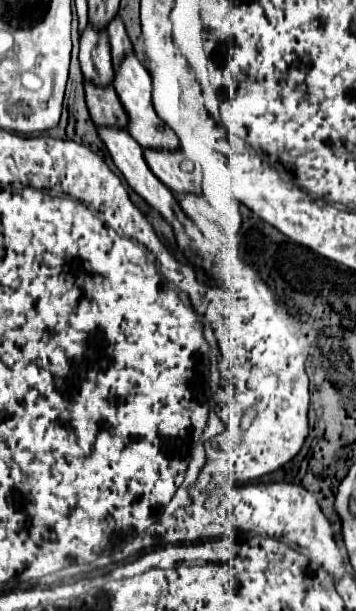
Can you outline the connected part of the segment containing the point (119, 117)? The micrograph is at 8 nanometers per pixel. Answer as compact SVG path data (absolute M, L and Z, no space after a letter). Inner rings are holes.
M85 81L85 97L95 125L115 125L121 129L127 125L125 109L121 109L121 101L117 101L117 93L113 93L113 85L101 89Z

